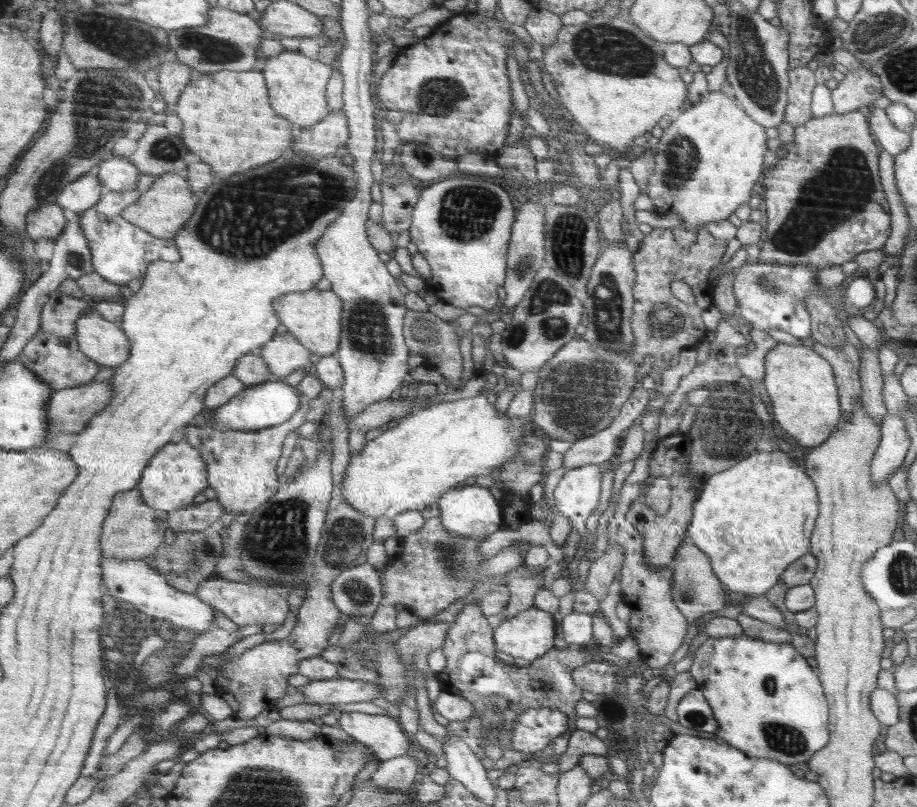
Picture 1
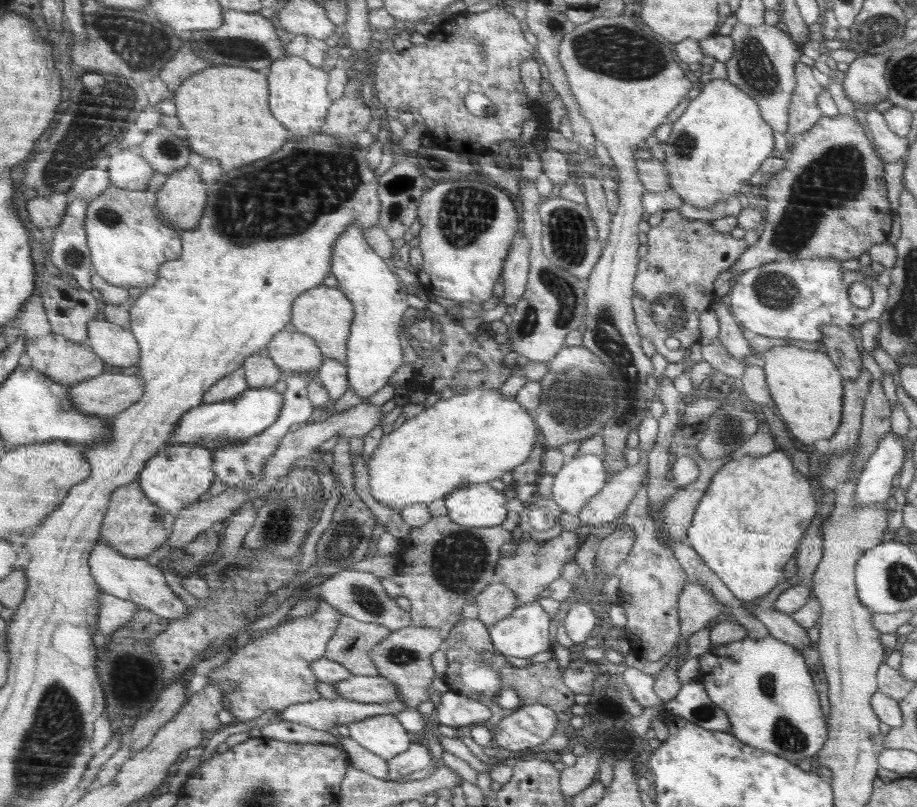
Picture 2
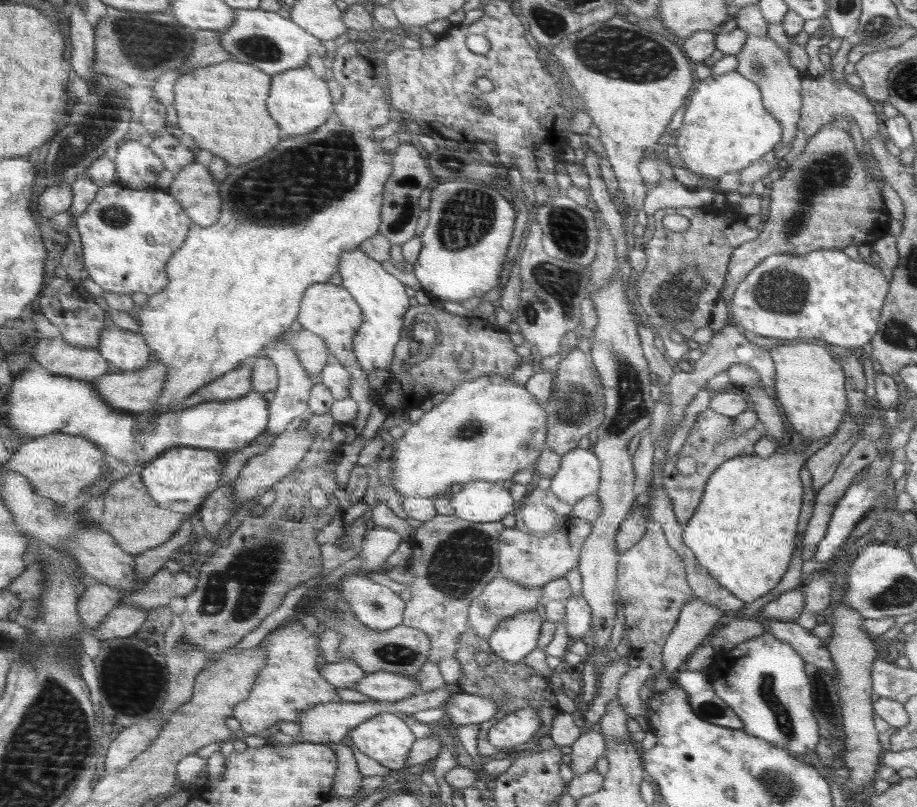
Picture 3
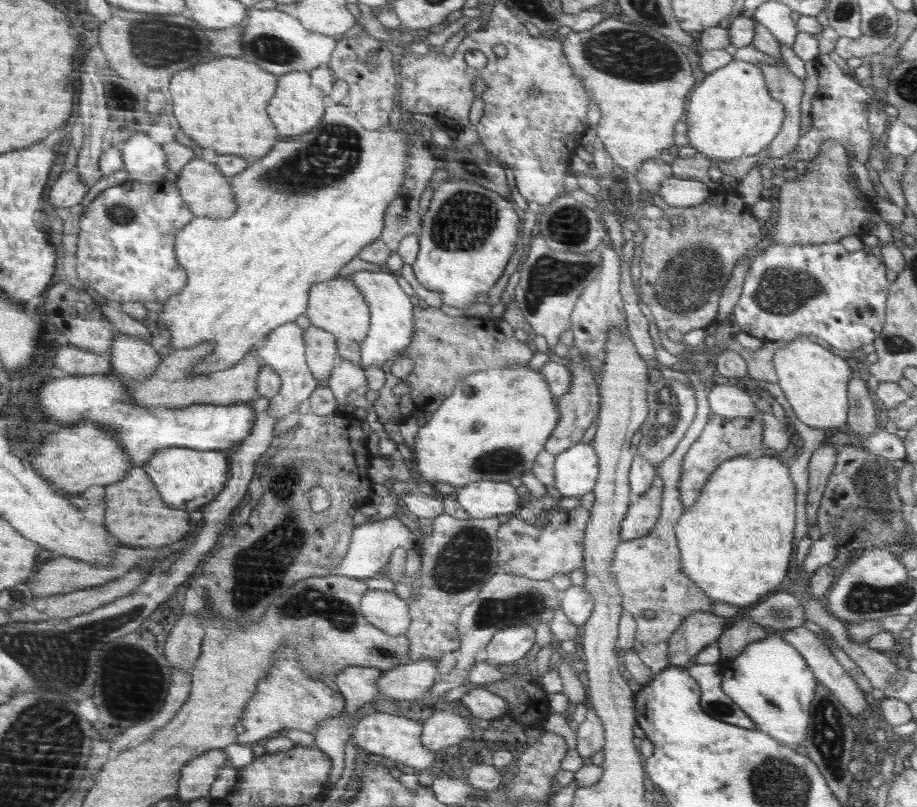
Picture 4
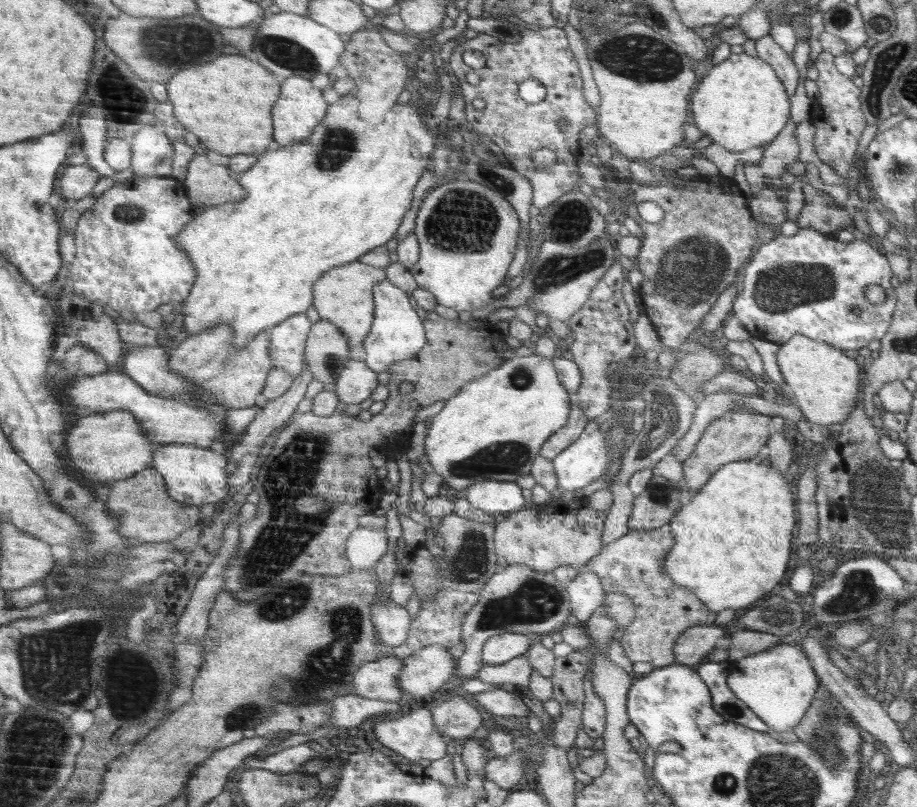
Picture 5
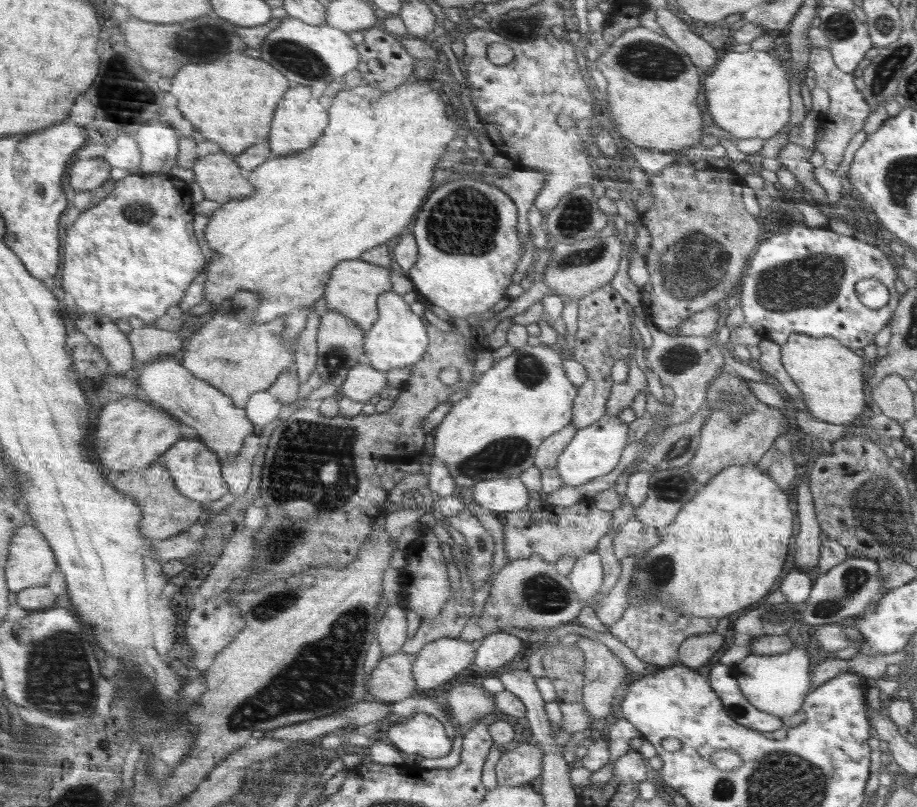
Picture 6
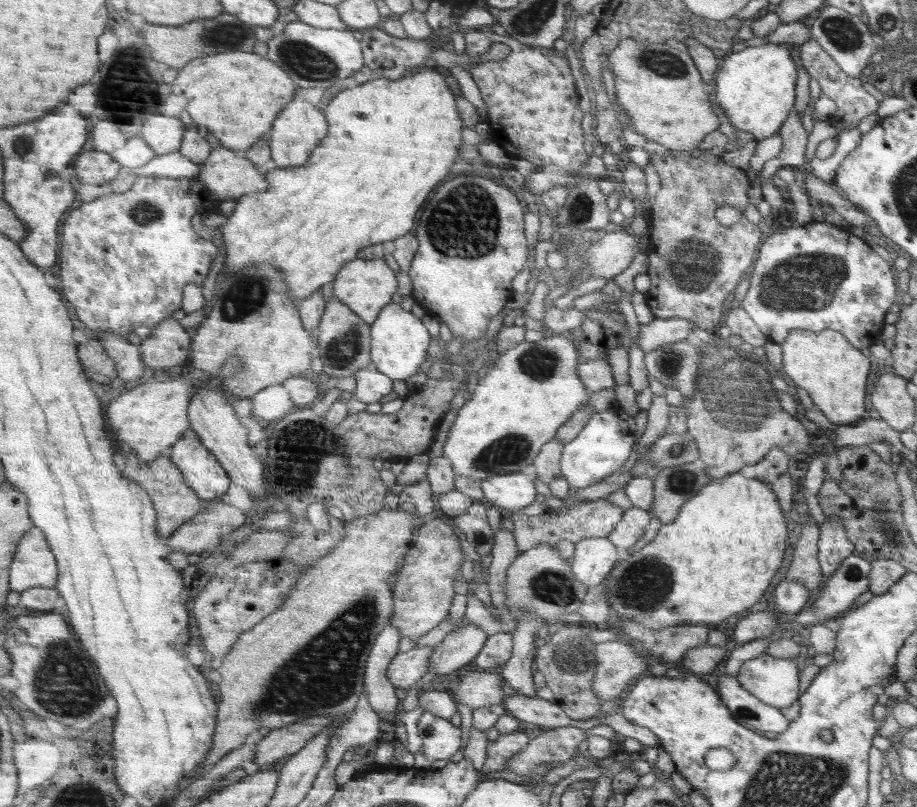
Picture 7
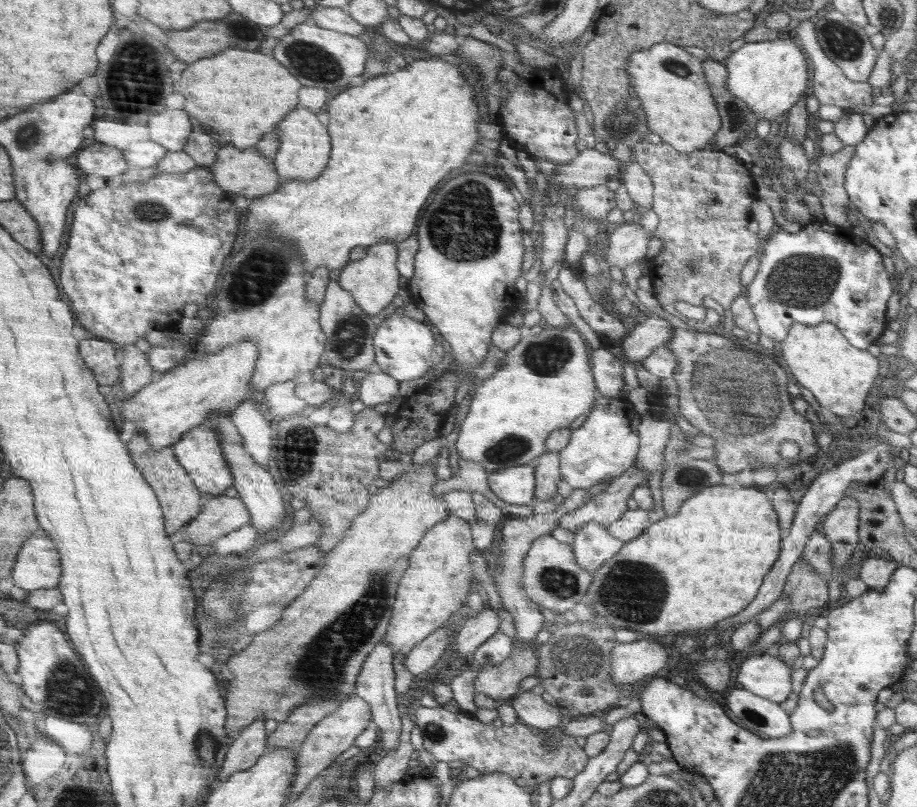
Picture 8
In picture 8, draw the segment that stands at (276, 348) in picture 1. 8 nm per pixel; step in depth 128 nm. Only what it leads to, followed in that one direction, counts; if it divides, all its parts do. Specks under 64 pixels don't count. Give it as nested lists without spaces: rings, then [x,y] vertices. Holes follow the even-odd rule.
[[[330,281],[326,287],[324,301],[320,304],[320,324],[327,336],[324,352],[327,364],[343,372],[375,368],[373,336],[378,330],[378,323],[354,302],[354,297],[338,282]]]

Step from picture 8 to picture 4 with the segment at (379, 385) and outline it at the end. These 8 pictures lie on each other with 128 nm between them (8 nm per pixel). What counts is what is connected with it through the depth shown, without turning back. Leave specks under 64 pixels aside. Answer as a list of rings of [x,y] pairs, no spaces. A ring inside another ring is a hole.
[[[341,360],[338,366],[332,369],[325,383],[330,387],[338,404],[346,403],[363,409],[370,407],[366,401],[366,392],[369,388],[364,367],[352,364],[348,360]]]

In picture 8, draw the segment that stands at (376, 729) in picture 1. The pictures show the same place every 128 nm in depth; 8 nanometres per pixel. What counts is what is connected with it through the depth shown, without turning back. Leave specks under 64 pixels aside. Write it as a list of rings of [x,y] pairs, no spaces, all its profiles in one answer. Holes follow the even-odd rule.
[[[444,706],[420,707],[415,711],[416,728],[424,737],[424,748],[436,762],[450,763],[461,760],[466,765],[480,771],[481,775],[502,772],[509,775],[522,788],[537,789],[539,784],[554,777],[574,779],[578,772],[585,771],[589,756],[578,746],[575,739],[563,731],[553,736],[535,734],[530,725],[518,721],[516,724],[496,727],[476,719],[474,714],[458,711],[451,713]],[[554,744],[552,749],[547,745]]]

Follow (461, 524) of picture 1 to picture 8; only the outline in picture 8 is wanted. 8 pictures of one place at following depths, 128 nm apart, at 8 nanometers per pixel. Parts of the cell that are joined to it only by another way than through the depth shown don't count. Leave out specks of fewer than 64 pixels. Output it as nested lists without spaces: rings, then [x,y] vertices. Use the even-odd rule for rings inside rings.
[[[531,460],[524,466],[498,470],[487,476],[491,491],[508,504],[528,505],[534,496],[534,466]]]

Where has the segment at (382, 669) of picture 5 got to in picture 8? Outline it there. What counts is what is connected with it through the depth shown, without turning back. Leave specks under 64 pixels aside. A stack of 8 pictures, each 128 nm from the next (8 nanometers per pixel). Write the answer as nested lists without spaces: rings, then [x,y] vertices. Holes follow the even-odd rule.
[[[447,624],[442,628],[428,635],[421,643],[418,643],[403,660],[406,670],[413,675],[426,673],[428,668],[432,668],[440,659],[446,648],[448,648]]]

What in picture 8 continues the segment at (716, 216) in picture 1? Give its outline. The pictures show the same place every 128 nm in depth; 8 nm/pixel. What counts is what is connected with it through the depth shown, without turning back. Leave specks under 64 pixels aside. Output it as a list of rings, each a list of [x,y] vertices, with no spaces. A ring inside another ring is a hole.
[[[784,36],[776,40],[746,43],[725,59],[724,66],[728,71],[725,87],[735,98],[745,102],[748,108],[760,119],[766,118],[770,121],[789,111],[802,100],[800,96],[806,92],[806,86],[808,86],[808,64],[804,60],[804,54],[790,38]]]

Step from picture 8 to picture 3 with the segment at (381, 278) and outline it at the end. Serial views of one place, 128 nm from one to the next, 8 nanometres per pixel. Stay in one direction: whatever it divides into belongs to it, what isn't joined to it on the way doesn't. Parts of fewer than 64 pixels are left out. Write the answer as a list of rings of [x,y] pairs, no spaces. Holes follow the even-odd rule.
[[[328,281],[314,284],[305,292],[297,320],[303,330],[324,339],[332,360],[338,361],[350,373],[349,398],[358,404],[364,404],[364,406],[368,404],[368,410],[370,410],[370,395],[373,388],[369,385],[364,369],[361,368],[353,348],[353,340],[365,322],[365,318],[361,306],[354,301],[349,290],[346,290],[345,286],[335,286]]]

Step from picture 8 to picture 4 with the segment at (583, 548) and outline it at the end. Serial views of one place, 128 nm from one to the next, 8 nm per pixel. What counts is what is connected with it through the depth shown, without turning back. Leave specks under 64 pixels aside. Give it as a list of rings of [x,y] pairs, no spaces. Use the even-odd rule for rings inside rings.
[[[570,586],[562,593],[560,601],[563,613],[574,626],[578,626],[580,629],[584,623],[588,622],[595,607],[592,592],[589,592],[589,588],[585,588],[585,586]]]

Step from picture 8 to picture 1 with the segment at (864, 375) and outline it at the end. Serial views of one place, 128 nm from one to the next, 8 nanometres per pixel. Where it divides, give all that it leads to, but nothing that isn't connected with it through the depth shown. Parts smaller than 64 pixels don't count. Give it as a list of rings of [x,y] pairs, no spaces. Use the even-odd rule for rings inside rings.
[[[778,343],[766,353],[763,383],[768,390],[770,400],[772,400],[774,420],[780,424],[780,428],[784,428],[802,446],[820,446],[836,430],[836,426],[841,420],[840,393],[833,365],[821,353],[816,354],[814,349],[804,345]]]

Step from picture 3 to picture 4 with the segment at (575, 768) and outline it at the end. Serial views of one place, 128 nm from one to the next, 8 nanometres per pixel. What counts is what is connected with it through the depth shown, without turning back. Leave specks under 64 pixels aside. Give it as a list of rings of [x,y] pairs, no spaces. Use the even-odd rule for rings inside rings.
[[[588,704],[586,719],[577,728],[577,749],[585,763],[590,757],[603,750],[605,742],[604,727],[601,718]]]

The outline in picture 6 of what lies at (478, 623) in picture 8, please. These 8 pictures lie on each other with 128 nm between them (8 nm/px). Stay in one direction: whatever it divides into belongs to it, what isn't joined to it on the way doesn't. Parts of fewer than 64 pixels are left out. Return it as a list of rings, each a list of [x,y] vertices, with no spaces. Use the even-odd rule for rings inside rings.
[[[459,635],[435,640],[422,648],[415,655],[412,667],[417,692],[424,695],[462,672],[472,662],[479,644],[478,641],[464,641]]]

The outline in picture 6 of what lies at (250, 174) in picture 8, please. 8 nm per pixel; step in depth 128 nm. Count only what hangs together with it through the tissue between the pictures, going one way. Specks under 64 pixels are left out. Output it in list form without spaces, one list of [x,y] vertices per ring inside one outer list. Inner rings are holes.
[[[221,150],[206,155],[194,169],[196,181],[208,200],[229,203],[256,191],[256,185],[248,179],[249,172],[241,167],[235,154]]]

